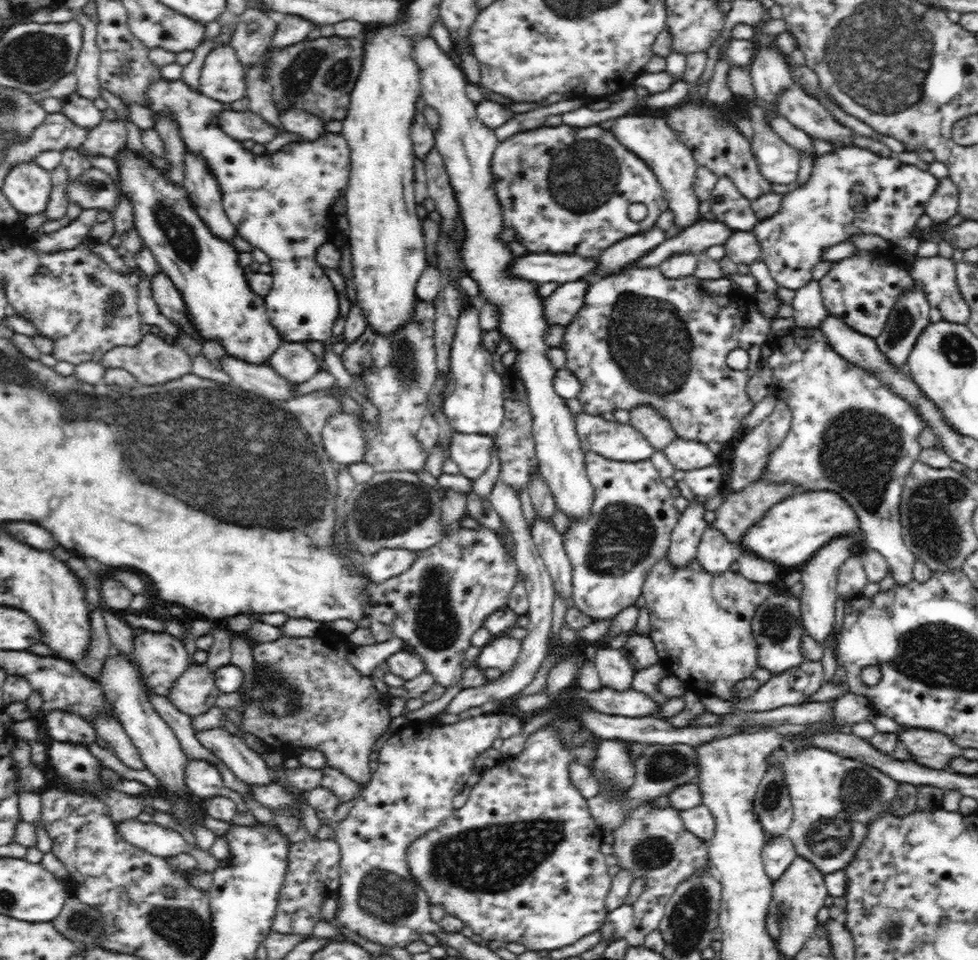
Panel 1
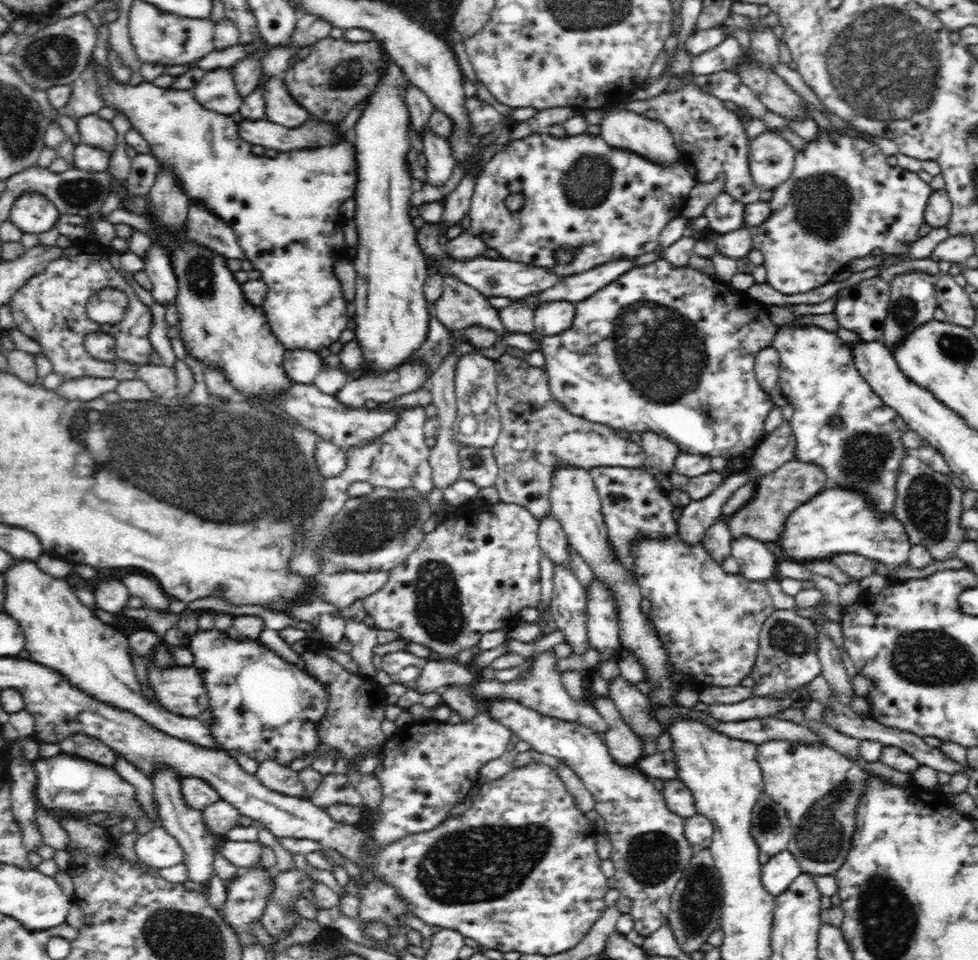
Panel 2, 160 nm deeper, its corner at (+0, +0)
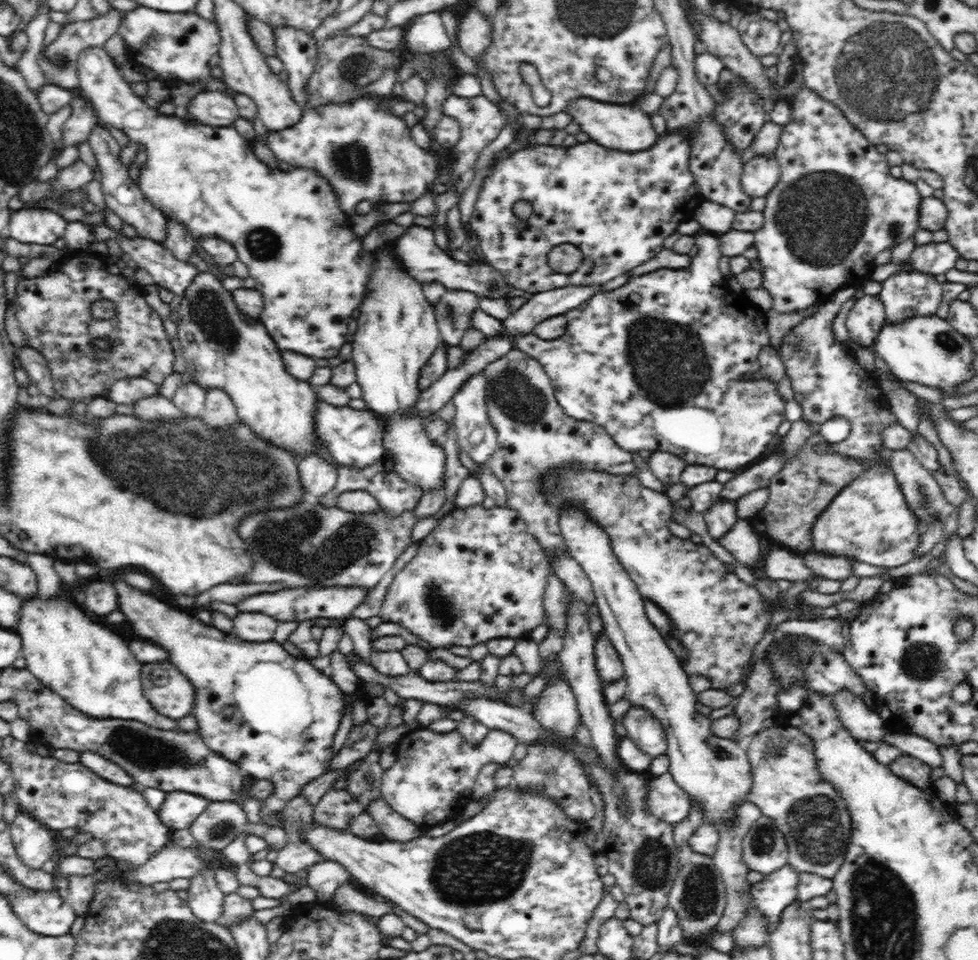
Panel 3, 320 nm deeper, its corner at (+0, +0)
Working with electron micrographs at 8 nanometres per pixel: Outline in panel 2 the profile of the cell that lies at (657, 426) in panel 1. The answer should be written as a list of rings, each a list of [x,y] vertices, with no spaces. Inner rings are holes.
[[[642,432],[641,446],[646,454],[644,464],[665,476],[675,472],[675,460],[679,456],[678,446],[655,432]]]

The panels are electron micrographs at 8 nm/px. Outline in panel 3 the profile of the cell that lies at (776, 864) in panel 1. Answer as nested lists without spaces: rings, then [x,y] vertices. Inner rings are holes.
[[[789,864],[752,885],[754,905],[769,921],[780,918],[784,908],[796,900],[798,872]]]

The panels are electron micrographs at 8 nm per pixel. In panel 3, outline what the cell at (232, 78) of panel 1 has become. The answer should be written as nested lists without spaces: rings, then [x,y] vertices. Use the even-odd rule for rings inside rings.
[[[204,91],[192,98],[187,114],[200,124],[210,126],[233,126],[239,117],[232,96],[220,91]]]

